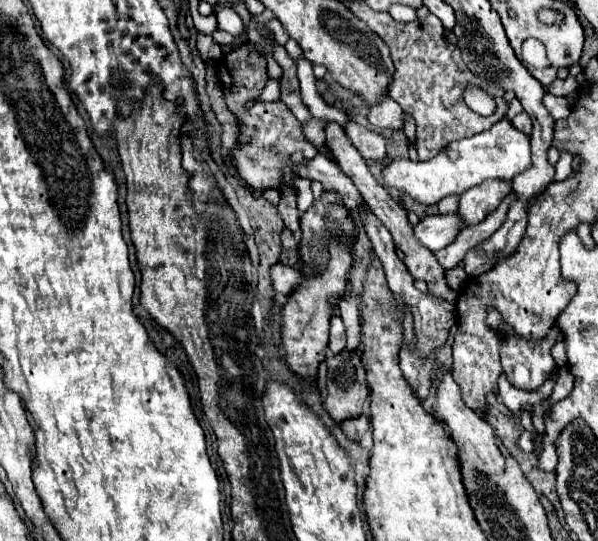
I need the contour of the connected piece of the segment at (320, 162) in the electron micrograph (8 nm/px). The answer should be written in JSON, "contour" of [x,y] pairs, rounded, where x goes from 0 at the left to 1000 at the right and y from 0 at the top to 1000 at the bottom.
{"contour":[[[533,281],[523,296],[513,296],[510,311],[497,311],[490,303],[487,303],[487,311],[503,329],[520,329],[520,333],[537,336],[543,351],[564,351],[567,362],[574,366],[574,377],[587,392],[604,392],[607,384],[614,384],[597,344],[590,344],[590,333],[584,325],[577,325],[554,292],[543,292],[543,285]]]}

